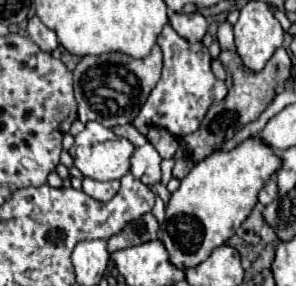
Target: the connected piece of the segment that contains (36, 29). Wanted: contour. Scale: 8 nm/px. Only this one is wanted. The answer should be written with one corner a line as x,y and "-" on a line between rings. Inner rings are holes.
33,16
29,18
29,24
27,24
27,36
31,42
35,42
41,50
45,52
53,52
59,42
57,42
57,34
53,30
49,30
41,20
39,16

